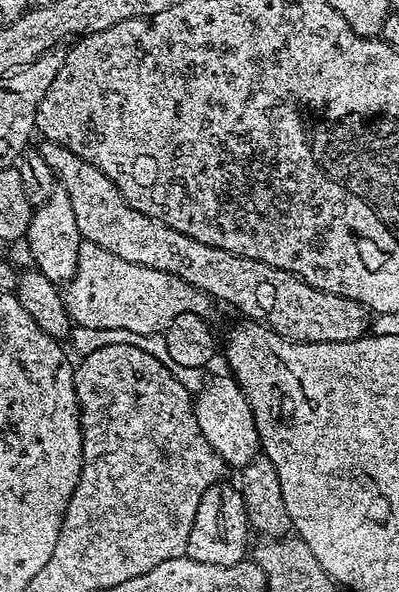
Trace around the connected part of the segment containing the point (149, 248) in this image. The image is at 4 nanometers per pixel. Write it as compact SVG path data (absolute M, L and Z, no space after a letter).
M44 140L42 144L38 146L38 151L45 163L49 163L49 167L55 172L58 184L69 195L69 203L73 203L73 215L77 219L77 231L83 241L97 243L97 247L105 247L109 255L117 255L125 259L125 263L137 263L153 271L177 275L177 279L200 289L216 302L224 301L225 304L240 309L244 318L258 321L277 335L288 337L291 341L345 343L368 336L369 310L361 303L348 297L333 295L329 291L321 291L289 271L269 267L269 263L245 259L241 255L221 251L221 247L209 247L209 243L197 243L197 239L189 239L189 235L181 235L181 231L173 231L168 225L153 220L149 215L141 215L141 211L129 207L129 203L119 194L115 184L97 167L93 167L93 163L89 163L81 155L73 155L69 147L49 140Z

